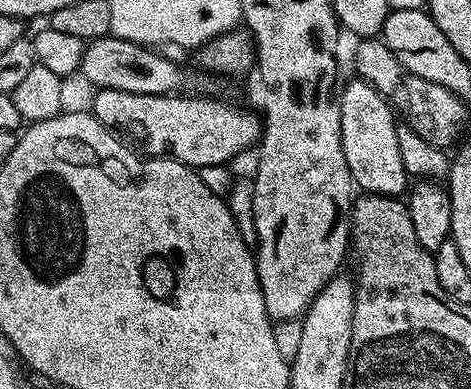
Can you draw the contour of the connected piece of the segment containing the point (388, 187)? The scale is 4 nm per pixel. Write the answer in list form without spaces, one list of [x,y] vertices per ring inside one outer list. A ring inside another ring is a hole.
[[[353,78],[346,88],[344,85],[340,89],[339,103],[343,154],[347,158],[347,166],[351,170],[354,185],[365,194],[400,197],[400,192],[406,191],[411,177],[405,171],[403,158],[399,155],[399,120],[398,117],[393,117],[393,112],[389,109],[390,101],[365,79]]]

